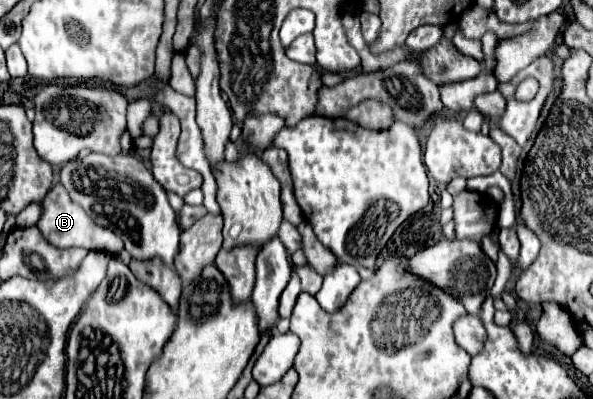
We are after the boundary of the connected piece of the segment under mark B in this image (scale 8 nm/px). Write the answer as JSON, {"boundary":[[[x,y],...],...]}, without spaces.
{"boundary":[[[61,182],[55,184],[47,192],[47,196],[43,198],[43,216],[39,218],[37,228],[57,248],[75,248],[75,246],[79,246],[79,248],[85,248],[85,250],[105,250],[105,252],[111,252],[111,254],[117,254],[123,248],[121,240],[117,240],[111,230],[105,230],[105,228],[97,226],[87,216],[87,212],[77,202],[71,200],[71,196],[67,194],[67,190]]]}

